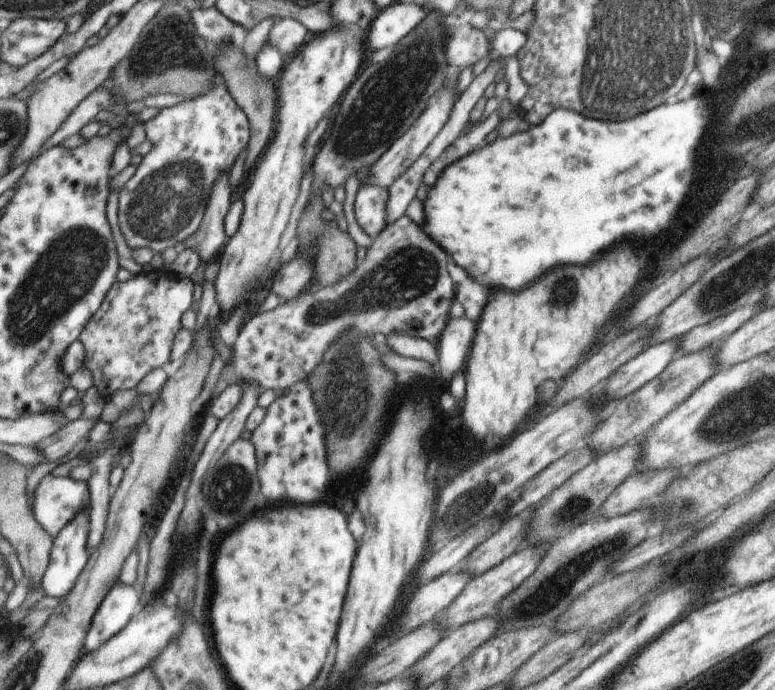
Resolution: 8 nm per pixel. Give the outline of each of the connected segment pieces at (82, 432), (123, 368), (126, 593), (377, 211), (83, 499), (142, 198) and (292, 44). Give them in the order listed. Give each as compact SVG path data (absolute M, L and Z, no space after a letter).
M100 416L95 418L95 420L77 419L75 421L69 421L69 424L63 430L59 430L57 434L45 438L43 442L39 442L39 444L34 446L35 448L39 448L39 450L43 450L43 452L47 452L49 462L51 460L59 460L61 462L63 456L69 454L81 440L89 442L88 436L91 428L93 428L93 424L101 420L102 418Z
M159 270L157 280L145 273L132 276L126 282L117 282L105 298L101 309L83 330L81 342L86 349L86 366L94 377L94 386L103 400L109 400L119 390L133 390L165 362L171 361L173 344L184 327L184 315L194 306L196 285L191 278L180 278Z
M119 581L109 594L93 620L92 628L85 642L85 653L91 654L101 650L105 642L109 642L115 634L119 634L135 614L143 607L139 600L139 592L132 584L123 584Z
M358 186L353 202L353 213L359 228L373 239L384 230L387 217L388 192L381 186Z
M48 474L41 479L34 493L34 516L53 540L91 506L89 483L70 475L59 478Z
M225 83L205 95L161 108L157 116L143 125L146 139L153 144L153 148L142 158L134 175L119 192L118 222L126 244L132 250L149 248L155 253L161 253L174 247L177 242L187 240L201 229L209 198L213 194L213 184L225 172L230 172L243 150L248 150L252 132L248 115L237 104Z
M286 17L276 22L273 29L270 31L268 39L273 45L279 48L279 51L285 58L289 58L289 54L293 54L293 56L299 54L298 50L303 46L307 34L309 34L309 30L299 20Z

